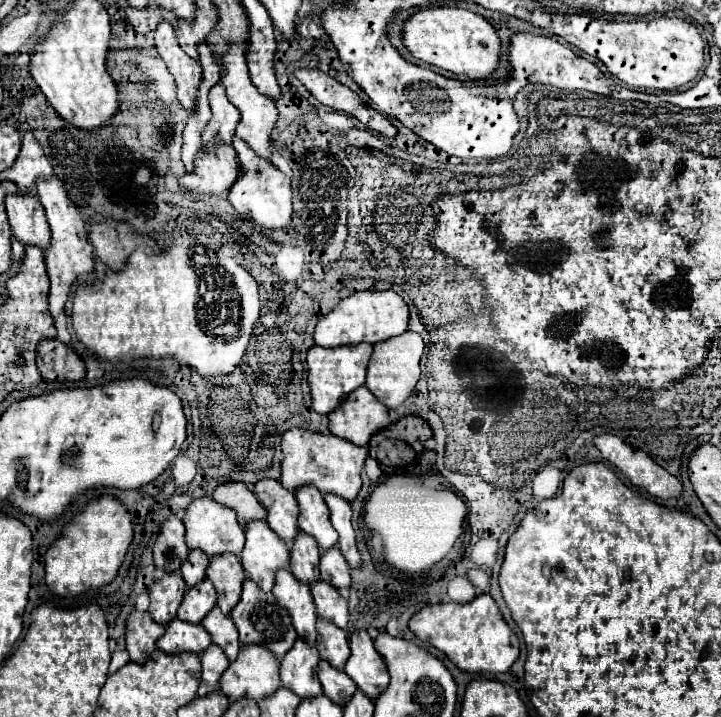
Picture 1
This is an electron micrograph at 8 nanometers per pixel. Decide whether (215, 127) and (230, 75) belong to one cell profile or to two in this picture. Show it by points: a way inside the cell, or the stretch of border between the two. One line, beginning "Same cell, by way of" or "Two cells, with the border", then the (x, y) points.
Two cells, with the border (220, 81), (223, 83), (224, 89), (226, 90), (229, 100), (237, 107), (237, 110), (239, 110), (240, 112), (240, 120), (236, 127), (236, 135)

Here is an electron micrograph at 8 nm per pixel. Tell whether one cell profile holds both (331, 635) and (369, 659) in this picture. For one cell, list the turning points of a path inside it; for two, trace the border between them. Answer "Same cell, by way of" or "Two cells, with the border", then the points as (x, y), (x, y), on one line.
Two cells, with the border (343, 669), (345, 667), (345, 664), (347, 663), (347, 660), (349, 659), (349, 656), (351, 655), (351, 651), (349, 648), (348, 633)

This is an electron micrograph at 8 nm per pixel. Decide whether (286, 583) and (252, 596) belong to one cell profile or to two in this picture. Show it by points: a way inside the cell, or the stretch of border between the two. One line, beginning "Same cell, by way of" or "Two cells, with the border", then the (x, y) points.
Two cells, with the border (272, 593), (279, 601), (279, 604), (282, 604), (289, 611), (292, 625), (295, 627), (298, 637)

